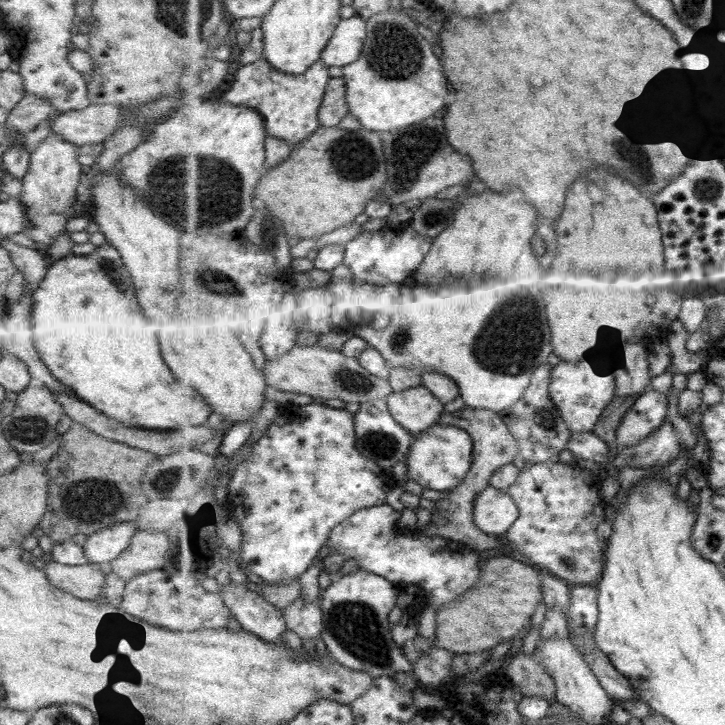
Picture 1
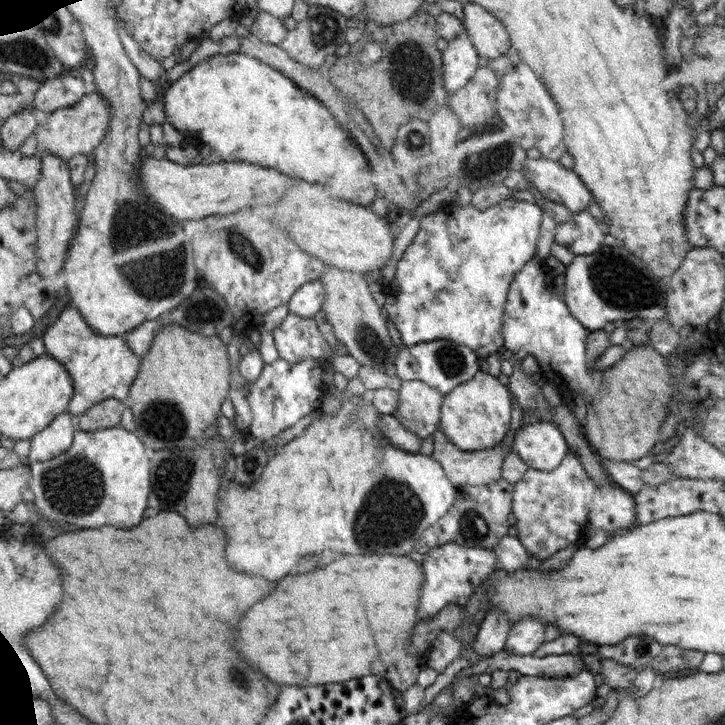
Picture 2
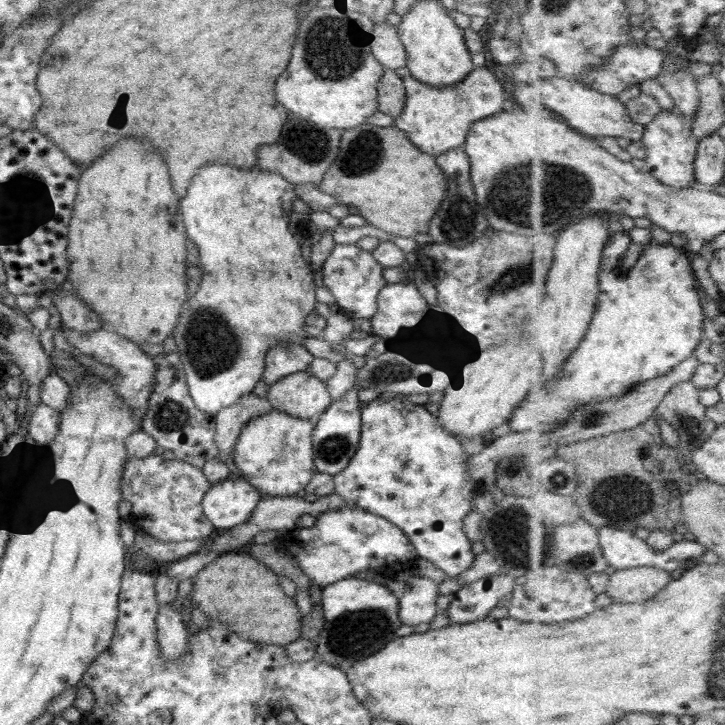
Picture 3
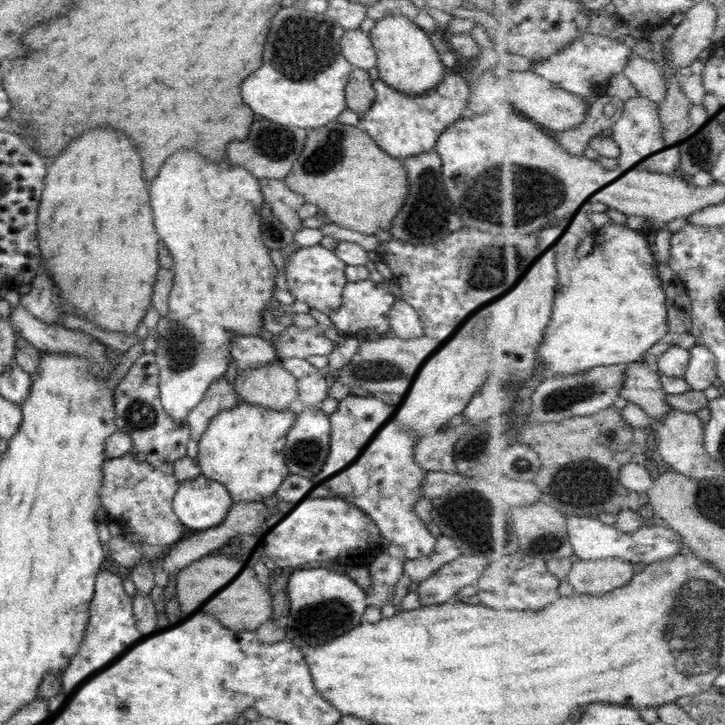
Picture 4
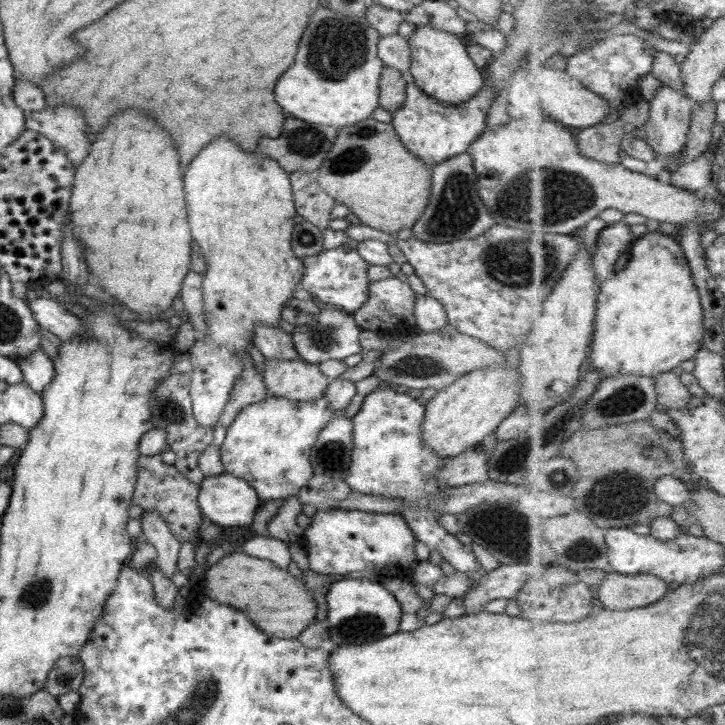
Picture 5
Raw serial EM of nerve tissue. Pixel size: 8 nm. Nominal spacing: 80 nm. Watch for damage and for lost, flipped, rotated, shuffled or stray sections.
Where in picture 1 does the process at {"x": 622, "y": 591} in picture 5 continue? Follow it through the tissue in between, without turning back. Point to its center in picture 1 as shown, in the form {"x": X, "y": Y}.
{"x": 83, "y": 582}

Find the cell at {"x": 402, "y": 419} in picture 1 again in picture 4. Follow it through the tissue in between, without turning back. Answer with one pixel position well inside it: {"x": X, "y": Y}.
{"x": 271, "y": 386}

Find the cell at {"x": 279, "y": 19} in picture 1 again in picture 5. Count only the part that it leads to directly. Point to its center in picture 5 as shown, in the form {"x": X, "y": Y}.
{"x": 440, "y": 67}

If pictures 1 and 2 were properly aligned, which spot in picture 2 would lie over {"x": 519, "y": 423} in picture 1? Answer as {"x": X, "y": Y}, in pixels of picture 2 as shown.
{"x": 470, "y": 498}

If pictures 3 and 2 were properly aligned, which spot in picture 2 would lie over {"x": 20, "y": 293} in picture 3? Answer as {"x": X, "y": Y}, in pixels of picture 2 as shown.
{"x": 401, "y": 710}

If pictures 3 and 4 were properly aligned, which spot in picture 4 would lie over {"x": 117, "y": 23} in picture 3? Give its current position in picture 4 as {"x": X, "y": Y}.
{"x": 83, "y": 24}

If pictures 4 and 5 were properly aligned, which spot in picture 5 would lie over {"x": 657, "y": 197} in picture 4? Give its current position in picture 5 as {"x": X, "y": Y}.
{"x": 697, "y": 211}

